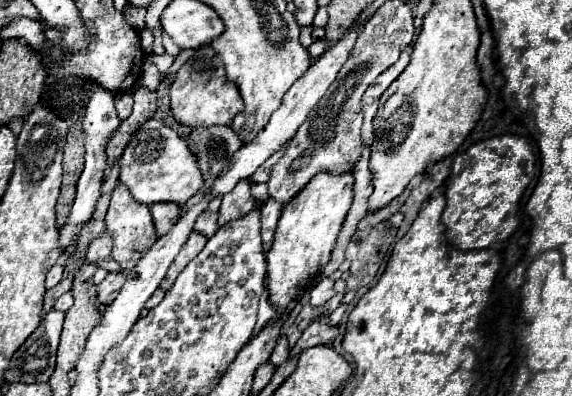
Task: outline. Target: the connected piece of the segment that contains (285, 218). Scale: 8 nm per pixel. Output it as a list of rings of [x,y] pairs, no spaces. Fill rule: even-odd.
[[[318,172],[286,208],[282,208],[278,228],[274,234],[274,244],[268,250],[268,292],[274,306],[282,312],[290,308],[294,300],[300,298],[304,288],[318,276],[318,272],[330,260],[330,252],[336,244],[338,232],[352,206],[354,198],[354,176],[344,172],[342,176],[332,176]]]

